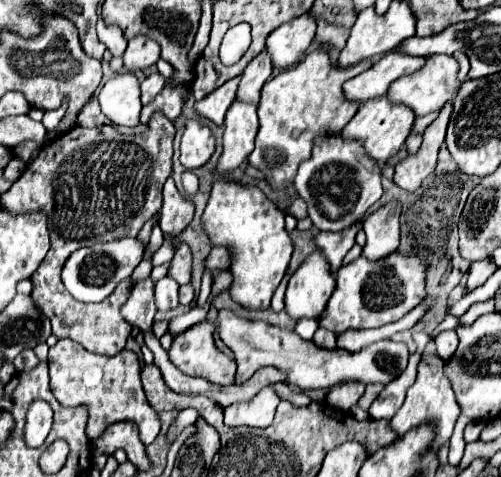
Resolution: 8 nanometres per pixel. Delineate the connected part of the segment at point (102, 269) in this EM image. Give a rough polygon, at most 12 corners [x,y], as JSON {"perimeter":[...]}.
{"perimeter":[[134,237],[74,251],[62,281],[100,303],[132,275],[146,245]]}

